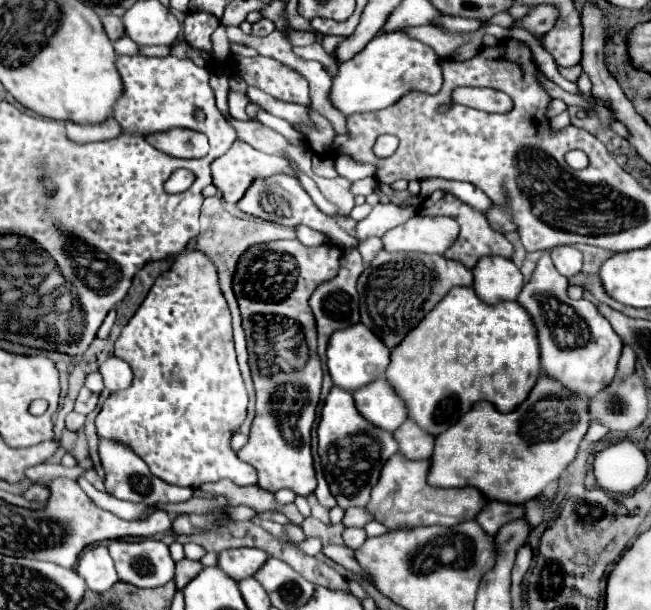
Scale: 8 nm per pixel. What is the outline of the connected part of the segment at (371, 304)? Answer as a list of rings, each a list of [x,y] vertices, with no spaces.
[[[384,252],[366,266],[358,278],[360,292],[360,316],[362,322],[384,340],[392,350],[396,348],[410,330],[414,330],[424,316],[454,288],[454,286],[472,286],[474,278],[464,264],[448,260],[440,254],[422,254],[422,252]]]

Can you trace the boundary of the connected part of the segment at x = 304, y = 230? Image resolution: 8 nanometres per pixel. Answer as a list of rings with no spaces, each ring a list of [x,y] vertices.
[[[298,226],[294,228],[296,230],[296,238],[304,244],[304,246],[318,246],[318,244],[324,244],[326,242],[326,236],[308,228],[308,226]]]

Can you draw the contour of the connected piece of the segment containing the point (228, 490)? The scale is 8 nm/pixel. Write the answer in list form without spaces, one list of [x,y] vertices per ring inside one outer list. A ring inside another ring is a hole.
[[[218,480],[212,484],[202,484],[198,490],[210,494],[210,496],[224,496],[230,506],[249,506],[257,513],[265,511],[281,512],[292,522],[292,524],[302,524],[302,516],[296,510],[295,504],[280,505],[275,499],[273,493],[270,493],[258,485],[240,487],[236,486],[230,480]]]

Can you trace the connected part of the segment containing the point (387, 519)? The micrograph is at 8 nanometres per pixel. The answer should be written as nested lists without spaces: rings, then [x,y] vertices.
[[[396,454],[384,464],[380,482],[372,490],[372,498],[368,502],[368,510],[376,516],[378,522],[386,524],[392,530],[398,528],[416,528],[416,526],[452,526],[464,520],[474,520],[480,508],[488,502],[482,492],[476,488],[434,488],[426,484],[426,474],[430,468],[430,460],[408,460],[404,454]]]

